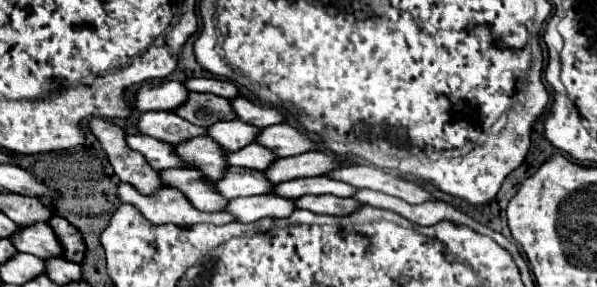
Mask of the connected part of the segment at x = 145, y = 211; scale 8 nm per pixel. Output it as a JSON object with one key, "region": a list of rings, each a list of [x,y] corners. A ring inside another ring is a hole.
{"region":[[[120,183],[118,185],[118,195],[122,199],[122,203],[132,203],[134,207],[140,209],[140,213],[156,223],[156,225],[164,225],[164,223],[174,223],[180,227],[190,227],[190,225],[198,225],[198,223],[212,223],[212,225],[226,225],[230,221],[234,221],[236,217],[222,211],[222,213],[204,213],[198,211],[182,191],[178,189],[162,189],[158,191],[158,195],[140,195],[132,185],[128,183]]]}

